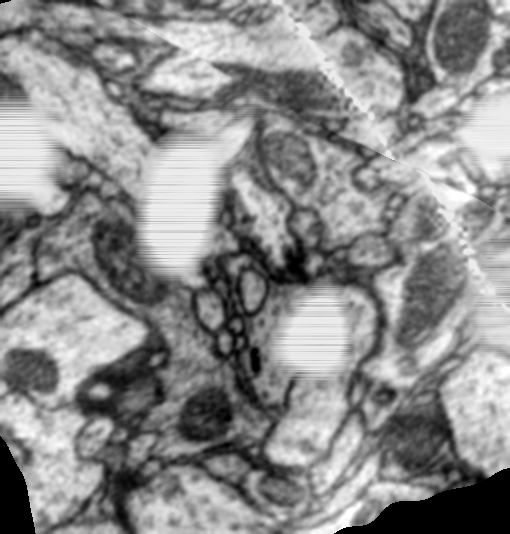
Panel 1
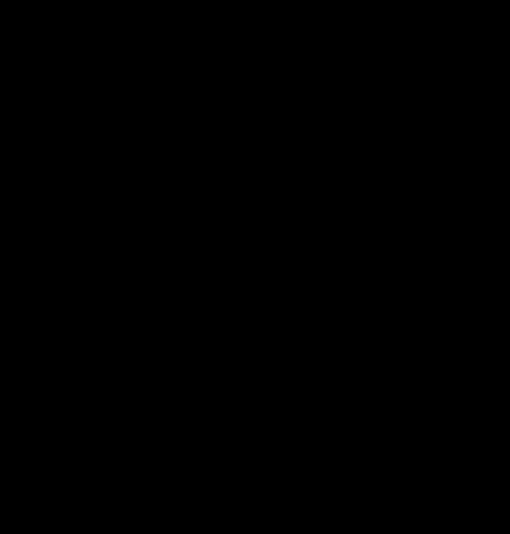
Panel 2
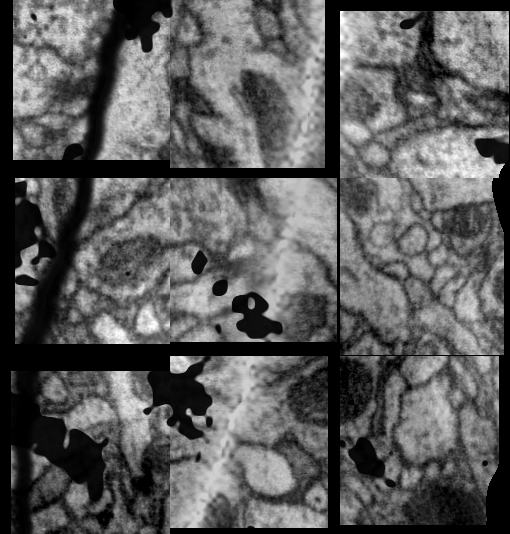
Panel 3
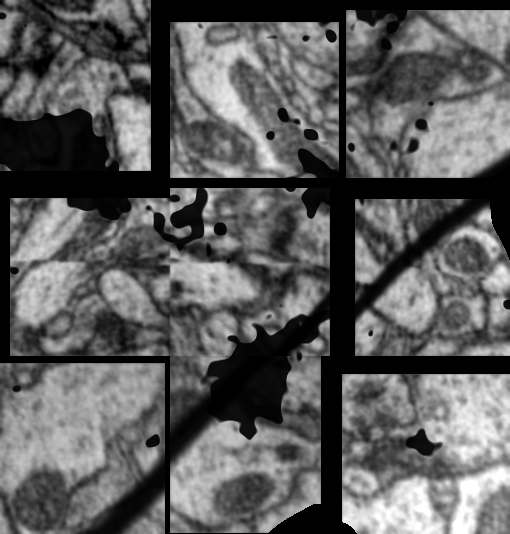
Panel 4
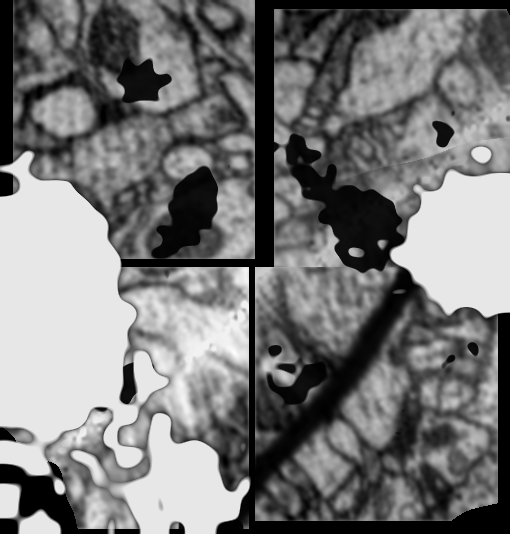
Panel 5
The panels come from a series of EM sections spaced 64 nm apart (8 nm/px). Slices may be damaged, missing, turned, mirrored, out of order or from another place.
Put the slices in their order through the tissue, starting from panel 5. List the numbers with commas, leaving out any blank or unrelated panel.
5, 3, 1, 4

